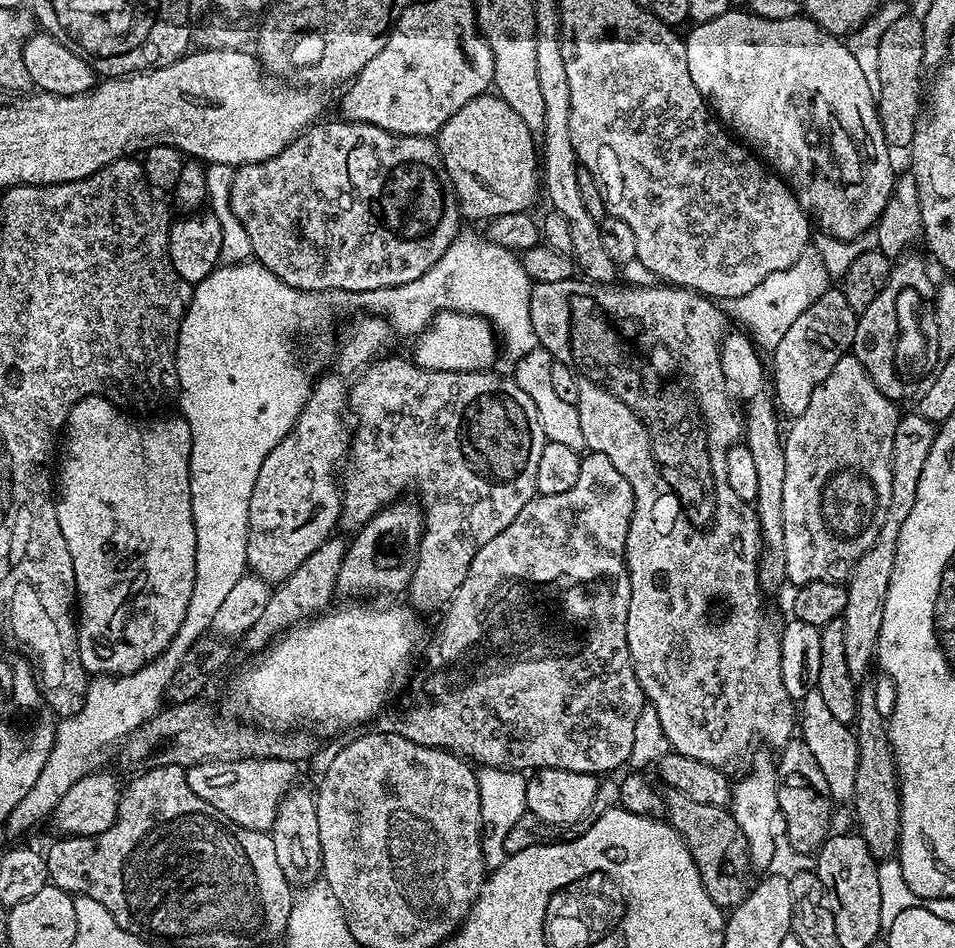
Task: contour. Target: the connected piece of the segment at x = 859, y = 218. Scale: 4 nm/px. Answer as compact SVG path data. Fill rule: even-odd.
M729 10L718 18L714 18L705 24L696 24L693 32L686 36L686 62L690 66L690 78L698 86L698 90L704 99L710 102L710 107L717 117L749 149L760 148L759 155L766 158L769 165L774 166L774 171L785 184L791 188L796 195L804 211L808 213L811 223L816 224L825 236L833 236L839 240L859 241L864 231L871 229L876 221L880 219L882 210L886 210L886 202L890 202L892 185L894 183L894 171L892 172L892 160L890 149L880 125L880 116L876 112L876 98L870 94L869 85L865 81L865 75L858 64L858 58L848 49L847 43L841 37L832 35L825 28L820 28L807 15L801 14L794 18L782 18L781 20L767 20L761 16L753 16L747 10Z

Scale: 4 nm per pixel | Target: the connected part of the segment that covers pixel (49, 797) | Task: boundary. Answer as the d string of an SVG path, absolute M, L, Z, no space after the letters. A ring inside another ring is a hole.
M139 668L136 672L97 675L88 685L82 710L63 717L57 723L54 746L50 746L50 758L46 758L46 766L42 766L42 774L38 774L38 782L34 782L30 794L26 794L26 798L22 798L22 802L10 810L9 821L51 817L62 794L66 794L74 782L93 771L92 763L99 758L103 748L116 743L119 745L128 739L131 732L156 716L165 703L170 678L174 678L175 673L154 670L144 672Z

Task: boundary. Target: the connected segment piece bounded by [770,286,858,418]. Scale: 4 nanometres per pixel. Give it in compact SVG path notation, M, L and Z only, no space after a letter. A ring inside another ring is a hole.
M832 286L791 323L782 342L770 352L772 390L777 409L783 415L785 412L788 418L795 418L805 412L806 406L810 406L810 394L814 394L826 374L834 370L838 358L849 355L857 319L858 313L852 309L850 302L846 302L846 294L839 287Z

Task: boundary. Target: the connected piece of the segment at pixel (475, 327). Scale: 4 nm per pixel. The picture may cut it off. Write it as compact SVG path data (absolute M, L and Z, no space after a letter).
M440 312L415 337L414 361L428 371L476 371L493 367L498 356L498 336L491 323L480 316L465 312Z

